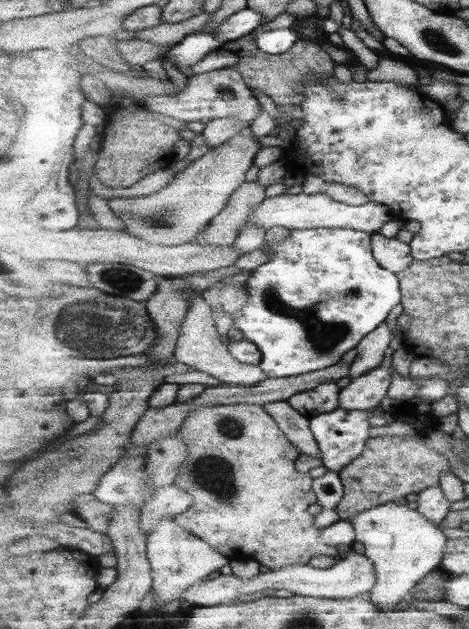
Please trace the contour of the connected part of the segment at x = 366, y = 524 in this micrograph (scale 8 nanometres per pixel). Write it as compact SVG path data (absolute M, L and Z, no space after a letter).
M389 502L369 511L364 511L357 517L349 519L349 522L353 522L353 525L357 528L358 546L373 561L376 572L380 577L371 597L373 603L382 607L384 613L389 613L401 601L410 600L410 595L418 583L430 573L441 569L444 563L445 552L447 552L447 546L449 546L448 535L413 504L399 505L396 502Z

